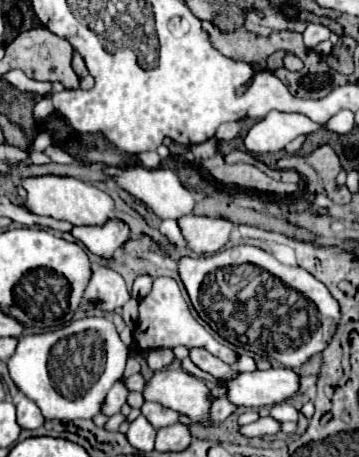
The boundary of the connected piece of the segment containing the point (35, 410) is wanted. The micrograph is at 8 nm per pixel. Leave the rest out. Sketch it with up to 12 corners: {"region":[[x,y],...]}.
{"region":[[35,401],[17,403],[17,421],[23,429],[43,425],[43,413]]}

